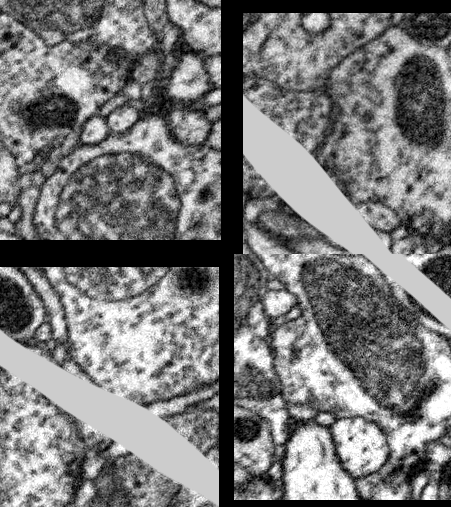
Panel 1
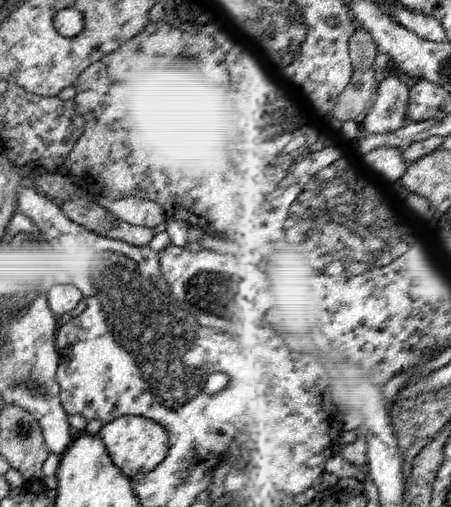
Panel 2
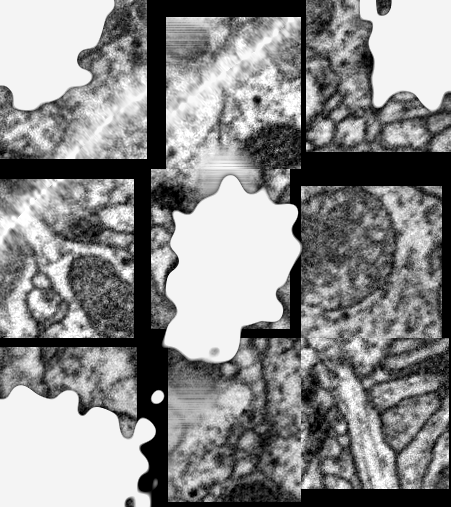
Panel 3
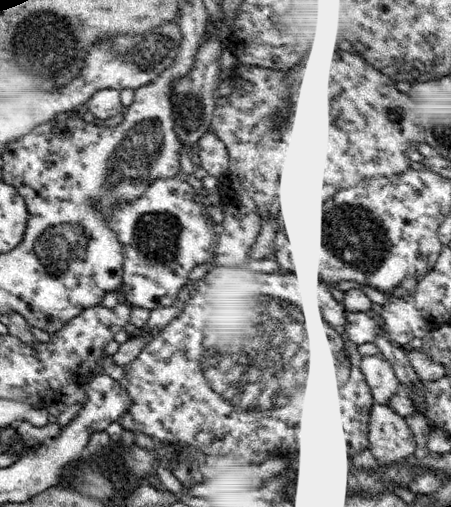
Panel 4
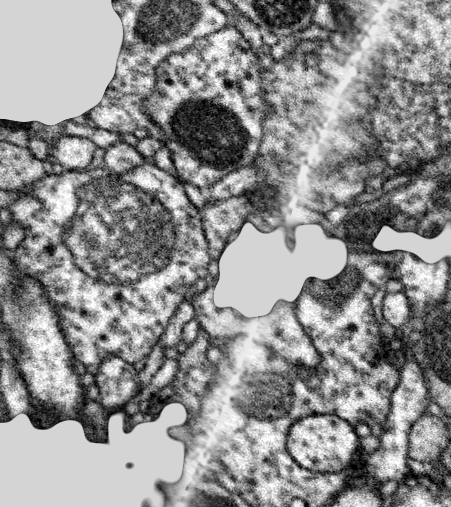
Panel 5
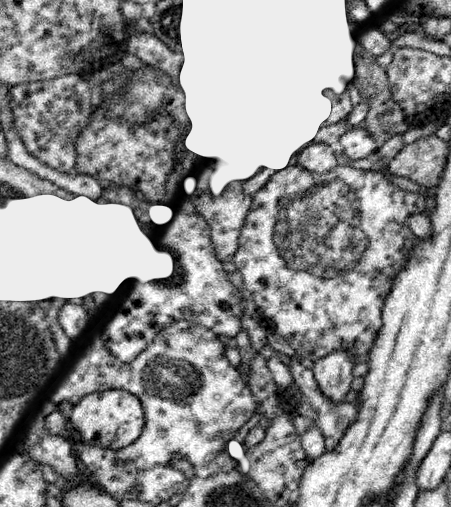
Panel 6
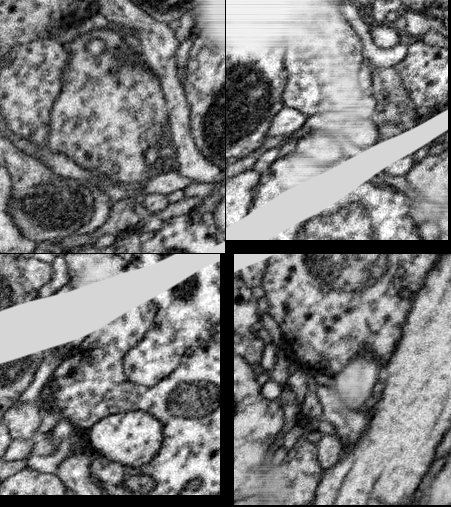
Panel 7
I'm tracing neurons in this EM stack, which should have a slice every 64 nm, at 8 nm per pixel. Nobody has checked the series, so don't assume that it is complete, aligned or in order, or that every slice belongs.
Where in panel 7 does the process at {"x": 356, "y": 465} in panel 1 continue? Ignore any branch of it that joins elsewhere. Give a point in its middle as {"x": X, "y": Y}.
{"x": 130, "y": 440}

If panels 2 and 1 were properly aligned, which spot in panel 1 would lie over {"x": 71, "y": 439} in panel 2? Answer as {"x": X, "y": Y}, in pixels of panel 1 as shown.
{"x": 296, "y": 432}

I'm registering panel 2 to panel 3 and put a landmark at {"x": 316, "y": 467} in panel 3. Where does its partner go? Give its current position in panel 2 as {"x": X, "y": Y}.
{"x": 330, "y": 469}

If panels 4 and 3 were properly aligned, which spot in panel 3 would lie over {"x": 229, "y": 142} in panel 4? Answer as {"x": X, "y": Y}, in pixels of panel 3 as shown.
{"x": 119, "y": 199}

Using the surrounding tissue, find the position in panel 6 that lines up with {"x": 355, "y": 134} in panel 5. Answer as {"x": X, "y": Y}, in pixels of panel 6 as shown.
{"x": 105, "y": 141}

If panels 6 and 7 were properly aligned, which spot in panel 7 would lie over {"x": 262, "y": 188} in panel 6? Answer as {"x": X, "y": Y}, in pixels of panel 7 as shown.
{"x": 264, "y": 170}

